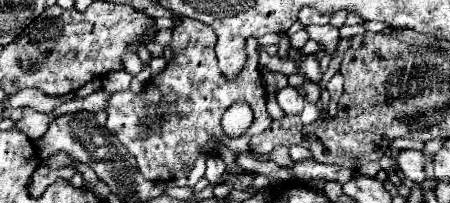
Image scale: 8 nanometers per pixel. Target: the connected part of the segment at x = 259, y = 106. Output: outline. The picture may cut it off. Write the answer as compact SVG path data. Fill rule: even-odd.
M182 18L182 24L174 28L174 38L168 46L172 48L174 58L168 60L166 68L158 76L152 78L146 94L116 92L106 102L106 128L136 156L142 176L154 182L168 182L184 166L192 166L200 154L216 152L212 146L214 138L234 152L248 152L250 138L272 124L272 118L266 112L266 88L258 72L256 38L246 40L246 62L234 80L220 74L214 54L216 34L208 24L194 18ZM236 102L246 102L254 110L254 122L240 138L228 138L220 120ZM146 118L154 122L148 128L142 126Z

